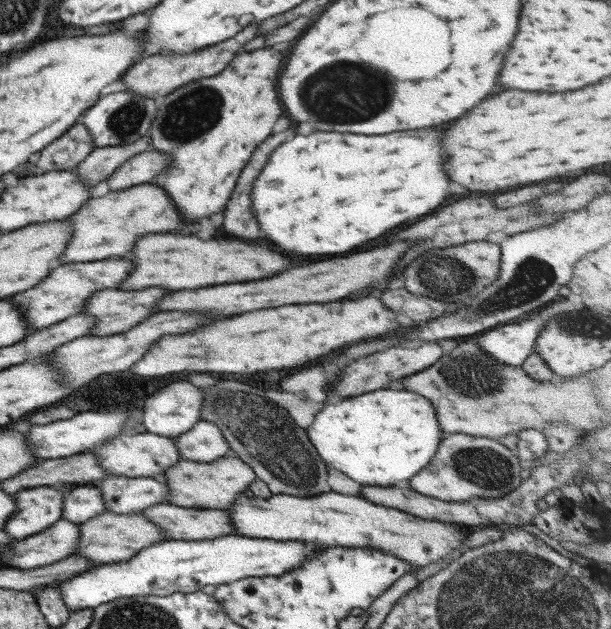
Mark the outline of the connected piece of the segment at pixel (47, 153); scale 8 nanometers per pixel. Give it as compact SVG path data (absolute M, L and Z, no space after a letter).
M76 122L60 138L41 150L35 165L44 173L74 169L94 149L88 128L82 122Z

